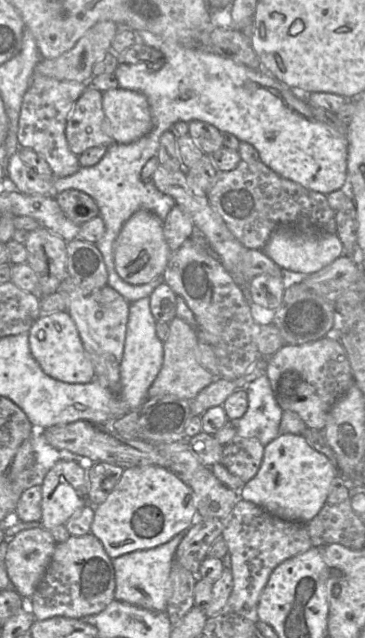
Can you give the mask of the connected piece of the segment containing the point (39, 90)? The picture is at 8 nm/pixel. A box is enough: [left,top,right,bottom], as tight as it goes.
[17,75,91,178]

